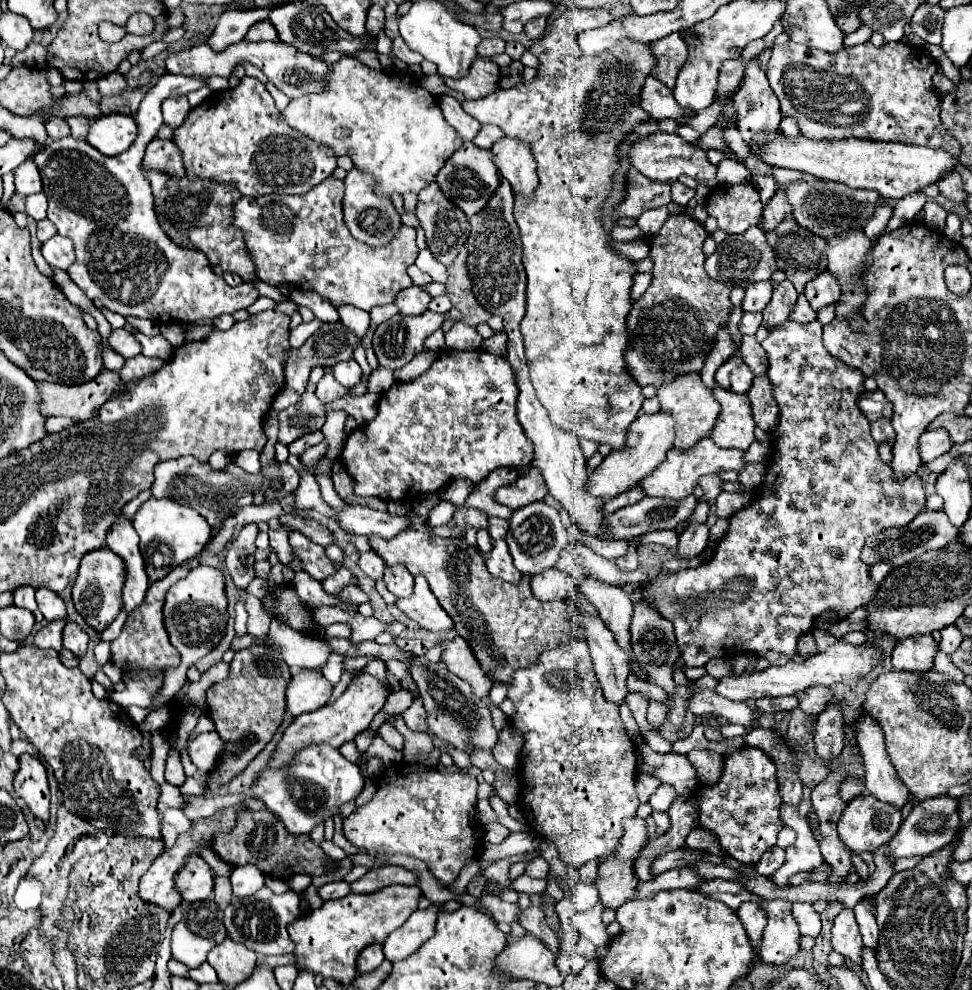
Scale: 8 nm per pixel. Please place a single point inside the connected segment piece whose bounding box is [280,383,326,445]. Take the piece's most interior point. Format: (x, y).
(308, 415)

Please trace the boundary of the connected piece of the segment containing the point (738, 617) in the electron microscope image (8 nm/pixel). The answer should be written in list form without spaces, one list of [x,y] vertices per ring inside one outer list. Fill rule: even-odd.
[[[784,321],[770,331],[770,335],[762,341],[762,347],[768,355],[766,377],[772,385],[772,393],[774,393],[776,405],[780,409],[778,425],[770,431],[772,453],[770,453],[768,463],[766,463],[762,489],[758,491],[758,495],[746,507],[742,507],[740,511],[736,511],[728,519],[730,527],[728,527],[726,535],[722,537],[722,541],[718,543],[716,555],[714,555],[712,561],[700,565],[698,569],[682,569],[678,573],[658,575],[658,577],[650,579],[650,583],[640,591],[642,599],[646,599],[648,603],[654,603],[654,607],[658,607],[658,611],[662,611],[662,615],[674,623],[676,641],[678,641],[682,661],[684,661],[686,667],[704,667],[710,659],[730,657],[730,655],[740,653],[740,651],[752,651],[758,657],[768,659],[770,665],[786,665],[796,655],[798,637],[812,631],[816,619],[824,611],[832,611],[840,619],[846,619],[854,609],[858,609],[858,607],[866,609],[872,603],[872,599],[876,597],[878,585],[870,579],[870,567],[860,559],[860,553],[862,553],[862,547],[864,547],[866,539],[874,533],[880,533],[882,529],[906,527],[926,507],[926,491],[924,491],[922,479],[918,475],[910,475],[910,477],[898,481],[898,479],[894,479],[892,467],[882,463],[882,459],[878,455],[878,443],[870,435],[870,421],[860,413],[858,403],[856,403],[858,395],[864,393],[864,375],[858,369],[834,359],[822,347],[822,325],[818,321],[810,321],[810,323]]]

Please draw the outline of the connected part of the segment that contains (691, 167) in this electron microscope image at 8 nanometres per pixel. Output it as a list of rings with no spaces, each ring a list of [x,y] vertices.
[[[660,131],[656,135],[650,135],[646,139],[640,139],[632,145],[632,151],[630,151],[630,163],[646,177],[650,179],[656,179],[656,181],[676,181],[680,175],[690,175],[694,177],[696,181],[706,181],[710,190],[714,189],[718,185],[716,179],[717,167],[712,165],[708,159],[706,159],[706,151],[700,149],[698,145],[692,145],[688,141],[684,141],[678,133],[666,133],[666,131]]]

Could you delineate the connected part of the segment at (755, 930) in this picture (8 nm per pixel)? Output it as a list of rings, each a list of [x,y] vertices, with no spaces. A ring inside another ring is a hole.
[[[744,903],[738,909],[738,915],[740,915],[740,921],[742,921],[748,937],[750,937],[750,943],[758,951],[758,943],[760,943],[764,927],[766,927],[766,913],[760,909],[760,903]]]

